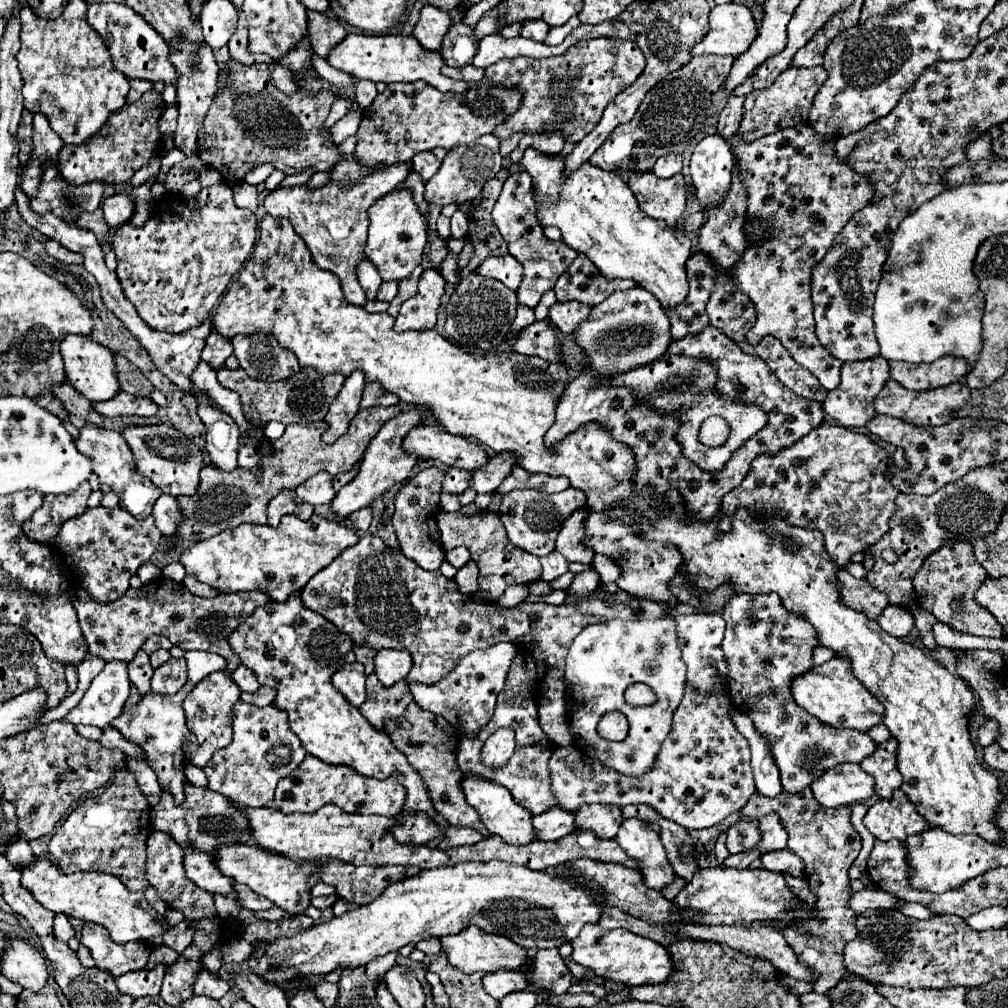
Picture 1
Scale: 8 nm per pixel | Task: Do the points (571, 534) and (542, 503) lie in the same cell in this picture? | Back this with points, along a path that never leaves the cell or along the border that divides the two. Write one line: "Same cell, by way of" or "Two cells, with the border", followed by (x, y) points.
Two cells, with the border (556, 550), (556, 539), (559, 533), (559, 528), (562, 525), (562, 521), (565, 521), (574, 511), (580, 510), (582, 507), (586, 507)

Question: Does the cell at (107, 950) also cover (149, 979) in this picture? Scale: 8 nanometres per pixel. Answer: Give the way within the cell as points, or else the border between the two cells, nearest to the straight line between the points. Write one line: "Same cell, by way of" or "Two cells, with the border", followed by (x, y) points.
Two cells, with the border (114, 978), (118, 978), (119, 976), (125, 975), (127, 972), (134, 972), (145, 969)

